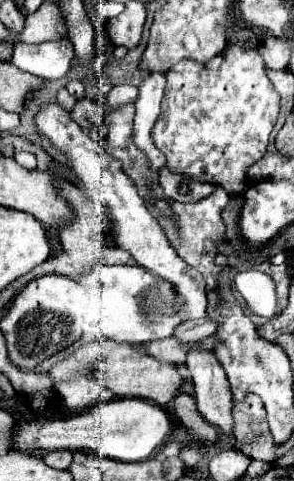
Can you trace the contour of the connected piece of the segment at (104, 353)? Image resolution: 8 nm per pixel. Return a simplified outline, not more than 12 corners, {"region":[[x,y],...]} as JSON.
{"region":[[91,342],[51,368],[53,382],[91,362],[117,398],[165,406],[181,392],[177,364],[139,346]]}

